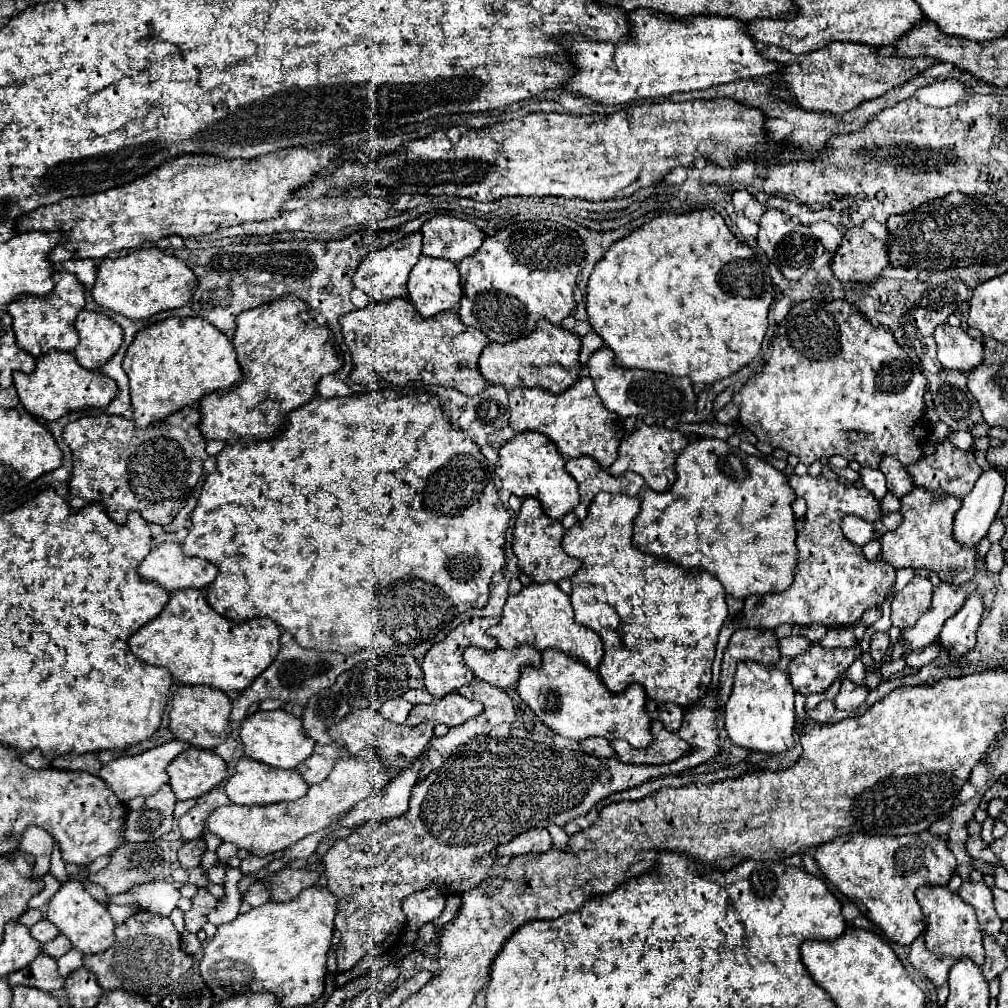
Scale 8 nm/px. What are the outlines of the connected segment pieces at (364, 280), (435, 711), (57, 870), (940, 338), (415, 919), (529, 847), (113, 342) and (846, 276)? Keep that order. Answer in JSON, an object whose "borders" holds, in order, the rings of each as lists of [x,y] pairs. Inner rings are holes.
{"borders":[[[[414,232],[414,234],[408,234],[408,236],[392,242],[390,246],[386,246],[382,250],[376,250],[376,252],[368,254],[358,264],[358,270],[356,270],[354,278],[352,278],[354,286],[364,290],[372,302],[388,302],[388,300],[396,300],[396,298],[406,300],[408,298],[406,284],[408,284],[412,268],[416,266],[418,258],[422,254],[420,248],[422,248],[422,234]]],[[[448,694],[444,698],[436,698],[432,704],[418,704],[408,714],[408,726],[418,726],[424,720],[434,720],[446,724],[448,728],[460,726],[466,720],[474,718],[482,712],[482,704],[476,700],[468,700],[462,694]]],[[[56,846],[56,848],[54,848],[54,852],[52,852],[52,866],[50,866],[50,876],[52,876],[52,878],[56,878],[60,884],[64,884],[64,882],[68,880],[68,874],[66,874],[64,862],[62,862],[62,858],[60,858],[60,850],[58,850],[58,846]]],[[[940,324],[934,330],[938,344],[938,360],[944,368],[970,372],[982,362],[982,344],[970,338],[962,328]]],[[[436,888],[414,892],[404,902],[404,914],[408,928],[418,928],[442,914],[446,906],[446,898]]],[[[546,828],[528,830],[526,834],[520,834],[518,838],[510,840],[506,846],[498,846],[498,856],[520,856],[520,854],[542,854],[552,846],[550,834]]],[[[82,310],[76,318],[78,346],[74,356],[82,368],[98,370],[104,366],[122,346],[122,328],[106,314]]],[[[858,230],[846,236],[830,262],[830,270],[842,282],[874,282],[886,266],[886,244]]]]}

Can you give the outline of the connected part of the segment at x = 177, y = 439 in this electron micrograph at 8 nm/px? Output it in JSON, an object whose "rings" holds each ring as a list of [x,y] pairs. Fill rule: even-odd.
{"rings":[[[186,406],[146,428],[136,428],[132,420],[110,414],[84,416],[66,424],[64,440],[74,460],[68,504],[80,510],[90,502],[100,502],[118,524],[126,522],[130,510],[138,510],[150,524],[170,524],[184,508],[184,498],[190,496],[208,458],[198,422],[200,412],[194,406]]]}

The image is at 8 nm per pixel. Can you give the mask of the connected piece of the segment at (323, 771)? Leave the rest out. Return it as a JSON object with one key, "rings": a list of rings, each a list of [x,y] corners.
{"rings":[[[316,744],[314,754],[310,758],[306,758],[306,762],[298,764],[296,770],[308,784],[318,784],[330,774],[330,770],[332,770],[334,762],[340,758],[340,754],[342,754],[342,750],[334,744],[330,744],[330,746]]]}

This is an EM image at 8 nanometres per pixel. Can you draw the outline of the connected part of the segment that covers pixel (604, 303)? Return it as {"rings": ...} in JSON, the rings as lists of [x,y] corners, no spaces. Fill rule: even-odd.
{"rings":[[[710,208],[688,212],[688,214],[682,214],[682,216],[670,216],[668,214],[668,216],[654,218],[648,224],[644,224],[642,228],[624,236],[622,240],[614,242],[610,246],[610,250],[606,250],[604,258],[594,266],[590,280],[588,280],[588,296],[586,296],[586,312],[588,312],[590,326],[604,340],[604,344],[608,348],[612,348],[616,366],[664,372],[664,374],[672,374],[672,376],[688,376],[694,384],[698,384],[698,382],[712,384],[712,382],[718,382],[722,378],[728,378],[758,356],[760,344],[762,344],[766,328],[768,328],[768,308],[770,308],[770,304],[772,304],[772,292],[770,292],[770,286],[768,286],[768,278],[764,274],[764,266],[760,266],[760,258],[754,254],[752,248],[738,242],[736,236],[728,230],[724,218],[716,210],[710,210]]]}

